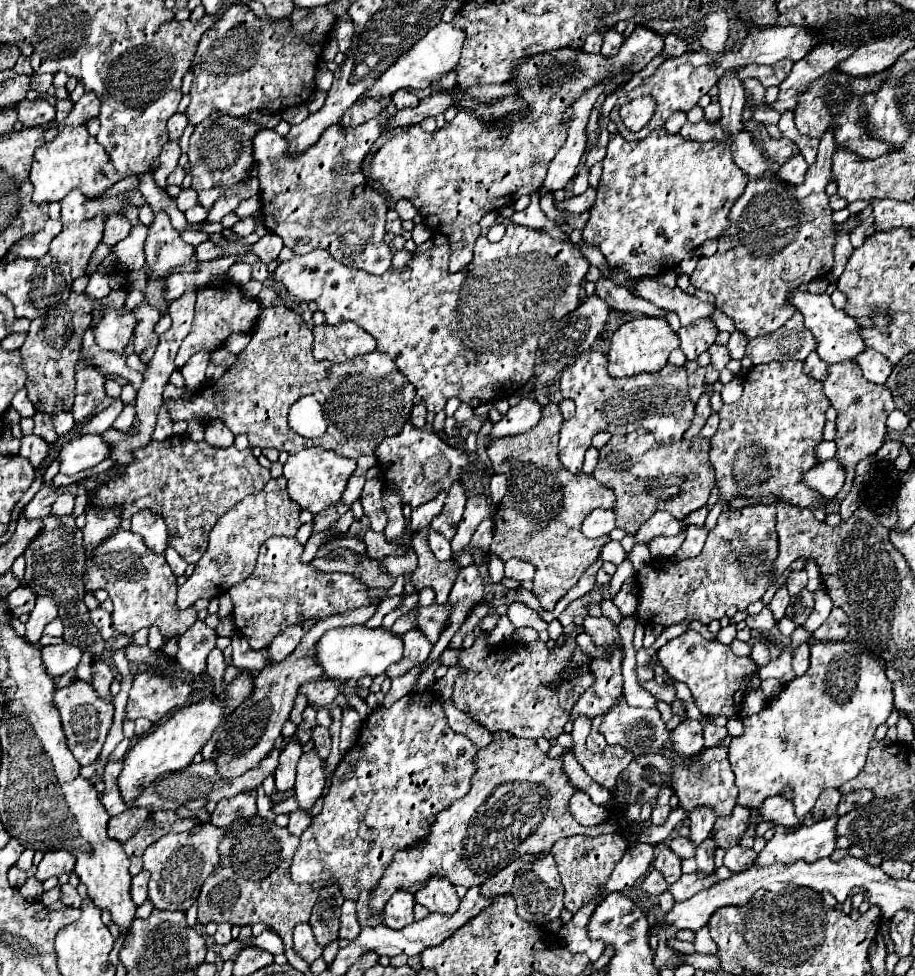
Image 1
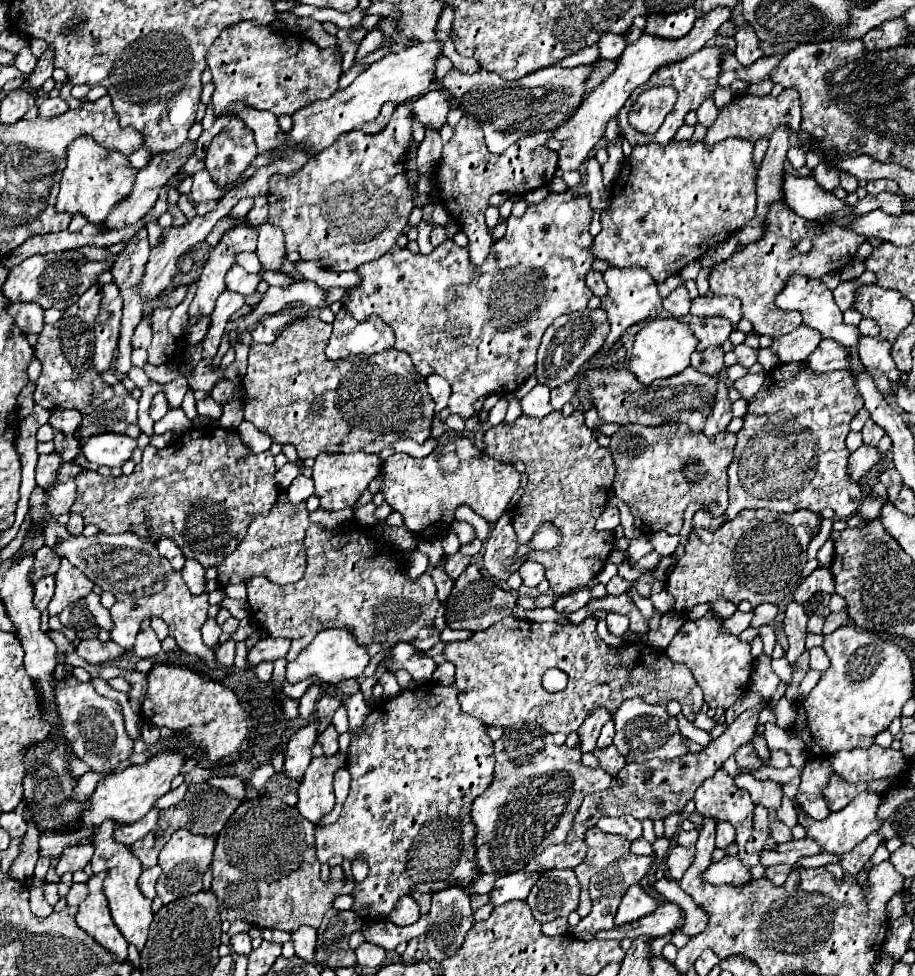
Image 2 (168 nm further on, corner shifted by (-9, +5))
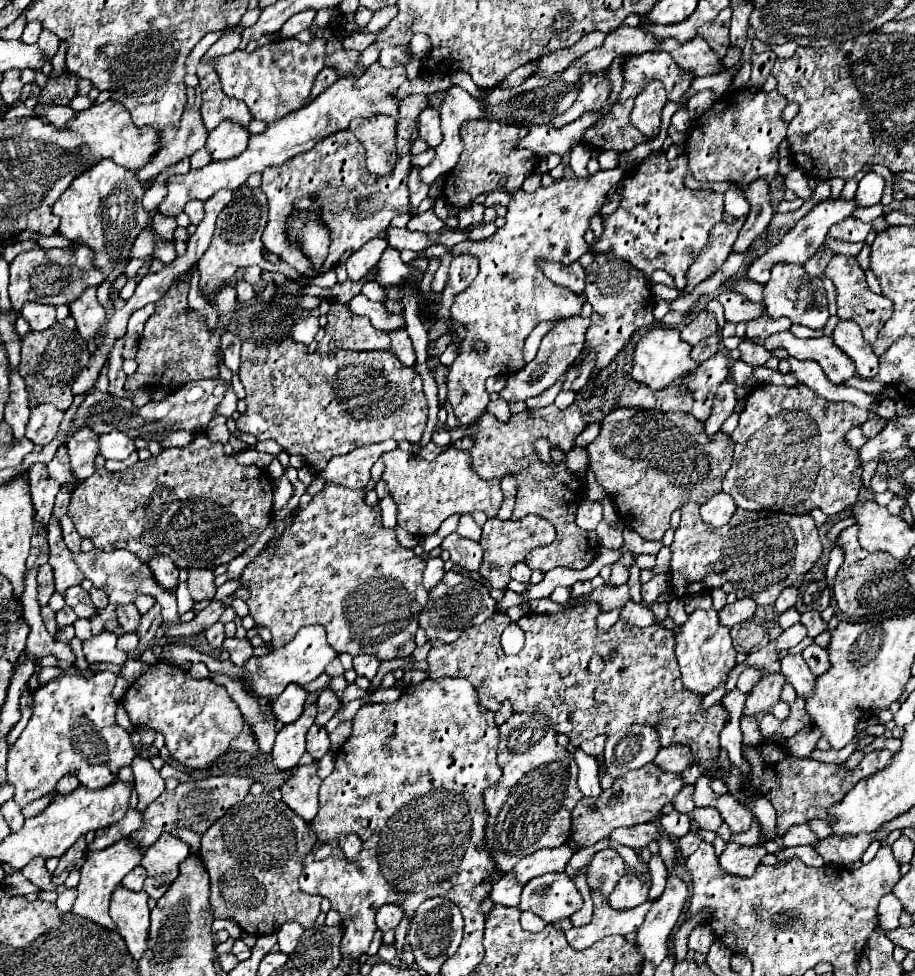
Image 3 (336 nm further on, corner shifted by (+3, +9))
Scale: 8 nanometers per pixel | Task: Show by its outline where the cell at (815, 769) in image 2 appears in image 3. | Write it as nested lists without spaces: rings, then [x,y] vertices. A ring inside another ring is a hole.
[[[753,822],[753,826],[747,832],[732,834],[729,841],[739,842],[743,846],[755,846],[755,844],[759,844],[759,826],[757,826],[757,822]]]

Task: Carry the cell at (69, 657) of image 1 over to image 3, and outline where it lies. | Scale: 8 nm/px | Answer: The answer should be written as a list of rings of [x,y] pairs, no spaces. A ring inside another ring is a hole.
[[[101,632],[91,636],[83,642],[83,654],[87,662],[109,662],[109,664],[123,664],[127,660],[127,652],[117,648],[117,634],[115,632]]]

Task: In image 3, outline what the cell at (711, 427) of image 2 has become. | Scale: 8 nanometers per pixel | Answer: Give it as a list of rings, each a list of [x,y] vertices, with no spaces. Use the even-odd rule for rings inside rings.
[[[729,378],[725,380],[719,390],[717,390],[717,396],[713,400],[713,412],[709,416],[709,420],[705,422],[705,432],[709,436],[717,434],[721,430],[721,424],[733,414],[735,410],[735,404],[737,404],[737,392],[735,392],[735,382]]]

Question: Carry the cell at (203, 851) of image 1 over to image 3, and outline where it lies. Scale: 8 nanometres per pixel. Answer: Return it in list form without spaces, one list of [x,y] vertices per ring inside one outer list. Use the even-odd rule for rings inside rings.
[[[163,834],[141,858],[141,866],[147,870],[143,890],[151,898],[159,900],[177,878],[179,864],[185,860],[185,856],[189,856],[189,844],[171,834]]]

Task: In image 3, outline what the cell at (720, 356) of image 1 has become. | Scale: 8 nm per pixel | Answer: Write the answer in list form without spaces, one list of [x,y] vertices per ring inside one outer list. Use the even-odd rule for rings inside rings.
[[[743,340],[739,344],[739,350],[743,354],[743,362],[747,362],[751,366],[765,366],[765,362],[771,358],[771,354],[753,340]]]

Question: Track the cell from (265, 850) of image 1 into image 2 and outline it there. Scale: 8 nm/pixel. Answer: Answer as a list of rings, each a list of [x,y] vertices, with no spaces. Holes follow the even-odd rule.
[[[261,796],[257,800],[243,802],[227,820],[225,828],[217,834],[217,848],[211,864],[211,892],[217,898],[221,920],[245,920],[259,928],[277,928],[285,932],[297,932],[297,928],[303,924],[319,928],[323,914],[333,906],[335,896],[345,885],[345,877],[341,866],[335,866],[330,869],[330,879],[321,881],[313,832],[315,826],[305,820],[297,808],[287,806],[281,798]]]

